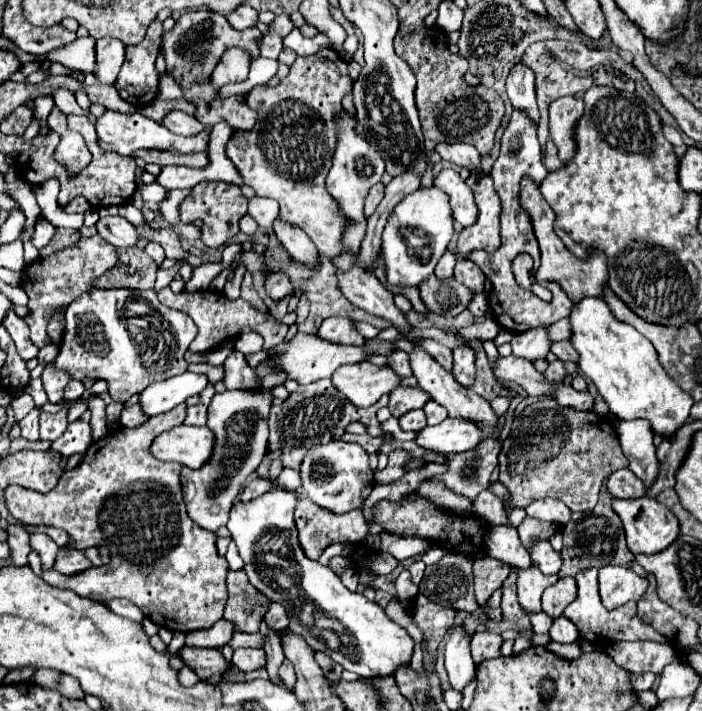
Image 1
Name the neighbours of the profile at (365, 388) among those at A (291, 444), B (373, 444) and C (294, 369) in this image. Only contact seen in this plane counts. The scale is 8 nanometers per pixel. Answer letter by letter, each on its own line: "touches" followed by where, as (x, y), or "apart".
A: touches (350, 401)
B: apart
C: touches (347, 363)

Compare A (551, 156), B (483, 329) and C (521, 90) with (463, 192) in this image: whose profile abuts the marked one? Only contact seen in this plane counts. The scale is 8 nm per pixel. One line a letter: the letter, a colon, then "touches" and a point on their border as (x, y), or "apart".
A: apart
B: apart
C: apart

